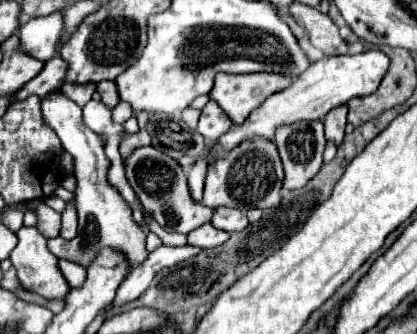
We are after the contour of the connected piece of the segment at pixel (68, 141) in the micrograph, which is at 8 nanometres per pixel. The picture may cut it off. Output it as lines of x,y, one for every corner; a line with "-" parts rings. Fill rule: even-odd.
52,91
50,95
42,97
42,113
44,113
46,123
58,133
64,151
70,153
74,159
74,177
76,177
74,195
76,195
76,209
78,209
78,219
80,219
76,239
66,241
66,245
52,245
52,239
50,239
48,241
50,251
58,259
68,259
72,263
74,263
74,259
82,259
82,267
86,267
92,263
94,255
102,247
114,247
130,259
132,267
136,267
148,255
146,233
132,219
132,211
130,211
128,203
120,197
120,193
108,181
110,161
104,155
104,143
100,139
100,135
96,135
92,129
88,129
84,125
82,109
68,97
64,97
60,91
56,91
56,95

